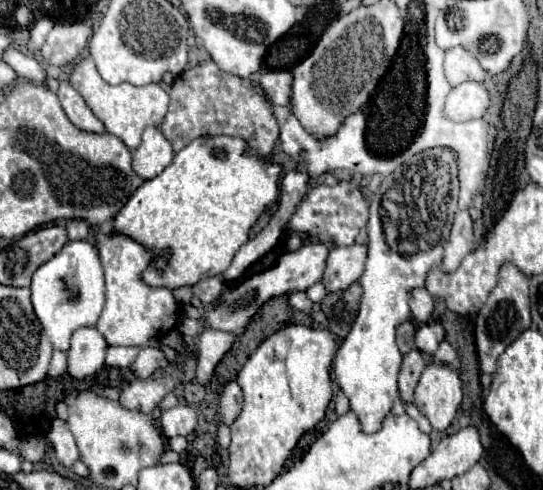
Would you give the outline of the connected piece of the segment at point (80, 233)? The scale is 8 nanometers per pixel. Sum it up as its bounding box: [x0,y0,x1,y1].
[65,220,91,240]

